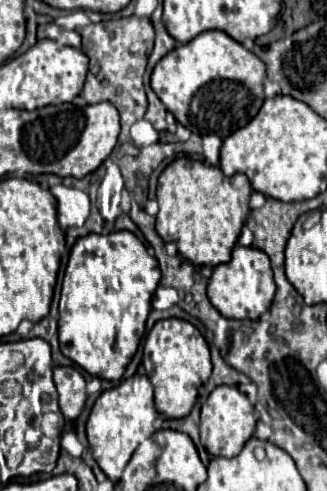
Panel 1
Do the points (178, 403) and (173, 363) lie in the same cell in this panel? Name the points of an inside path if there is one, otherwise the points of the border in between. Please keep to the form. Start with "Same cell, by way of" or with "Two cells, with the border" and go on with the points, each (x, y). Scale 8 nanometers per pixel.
Same cell, by way of (182, 381)

